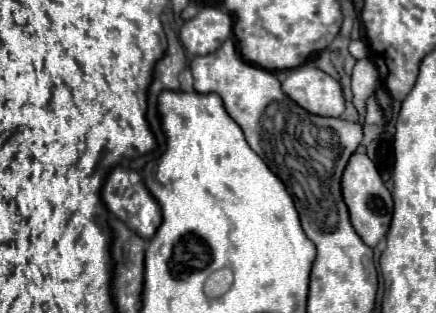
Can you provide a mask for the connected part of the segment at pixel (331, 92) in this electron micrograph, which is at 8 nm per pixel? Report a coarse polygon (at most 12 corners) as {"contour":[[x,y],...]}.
{"contour":[[314,63],[290,70],[282,88],[312,114],[340,116],[340,82]]}

